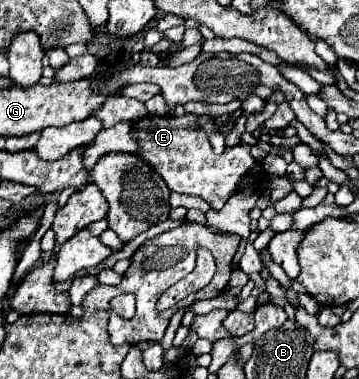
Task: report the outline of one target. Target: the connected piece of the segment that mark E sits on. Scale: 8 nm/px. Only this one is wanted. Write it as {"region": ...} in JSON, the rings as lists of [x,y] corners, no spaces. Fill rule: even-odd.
{"region":[[[147,115],[133,125],[133,137],[139,141],[139,155],[157,169],[165,179],[167,187],[177,193],[197,195],[205,199],[213,209],[221,209],[225,201],[235,193],[237,183],[255,167],[255,159],[243,147],[225,149],[221,155],[215,155],[207,133],[199,127],[195,115],[183,117],[157,117]]]}

